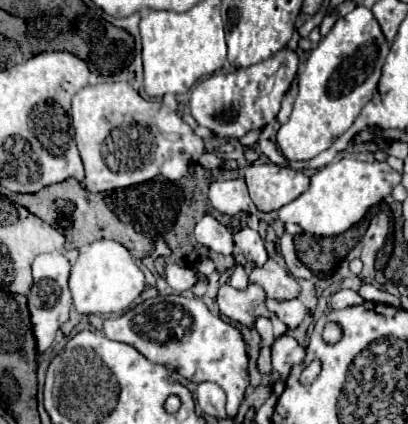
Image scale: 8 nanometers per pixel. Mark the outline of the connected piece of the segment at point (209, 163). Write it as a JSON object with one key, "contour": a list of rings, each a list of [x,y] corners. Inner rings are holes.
{"contour":[[[206,151],[199,159],[198,163],[206,169],[215,169],[220,168],[224,163],[224,160],[215,154]]]}

